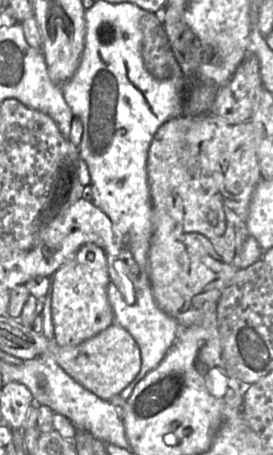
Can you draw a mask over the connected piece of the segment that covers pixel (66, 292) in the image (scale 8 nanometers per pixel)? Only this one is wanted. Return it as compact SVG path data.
M92 243L83 245L55 272L51 285L51 311L54 340L58 345L77 346L114 322L107 293L110 281L106 251Z

